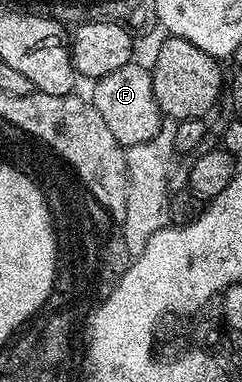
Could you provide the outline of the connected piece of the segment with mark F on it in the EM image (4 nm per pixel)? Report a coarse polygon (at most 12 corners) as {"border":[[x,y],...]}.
{"border":[[131,60],[93,86],[123,148],[150,142],[164,115],[153,73]]}

